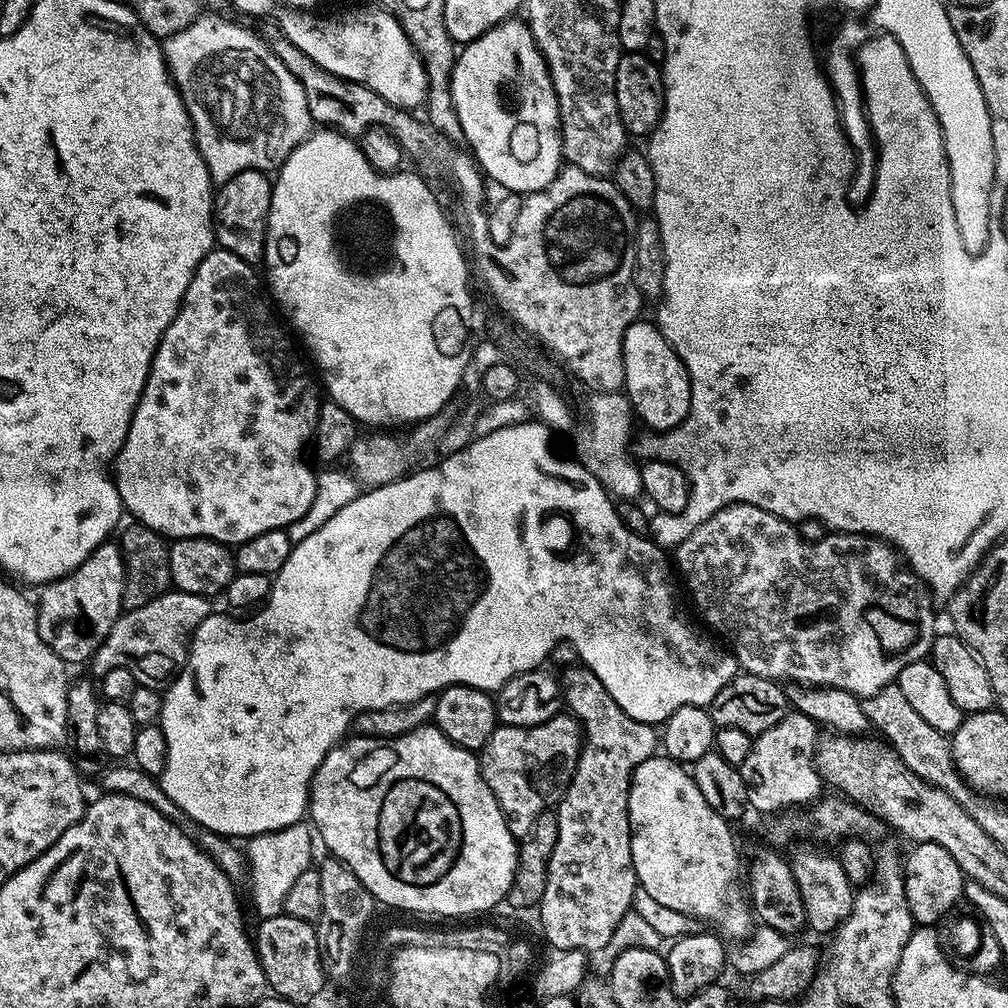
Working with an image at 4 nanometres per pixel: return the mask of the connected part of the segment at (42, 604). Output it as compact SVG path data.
M105 542L99 544L88 560L82 562L70 574L45 584L39 589L40 600L36 604L36 617L38 618L38 630L42 638L50 646L50 650L62 658L65 665L80 664L91 661L96 654L96 648L110 634L114 622L120 617L124 608L124 555L120 553L115 543Z

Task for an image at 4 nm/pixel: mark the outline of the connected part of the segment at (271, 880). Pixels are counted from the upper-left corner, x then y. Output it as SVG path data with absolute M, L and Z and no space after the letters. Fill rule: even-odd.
M307 823L291 824L282 830L258 834L247 841L246 880L252 883L252 904L260 920L284 915L286 893L298 877L313 867L314 832Z

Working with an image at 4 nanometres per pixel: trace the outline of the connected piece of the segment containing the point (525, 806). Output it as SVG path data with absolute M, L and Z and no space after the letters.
M558 714L529 728L495 728L491 738L479 749L478 759L482 778L504 812L512 836L528 836L538 814L549 811L564 795L576 769L581 747L582 724L571 714Z

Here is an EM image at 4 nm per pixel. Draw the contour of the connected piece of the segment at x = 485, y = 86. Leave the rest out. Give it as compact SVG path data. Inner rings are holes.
M523 19L503 20L502 23L491 28L486 34L482 34L474 42L465 44L459 49L456 65L452 71L452 97L454 98L454 106L458 110L458 122L462 122L464 140L467 147L470 149L471 155L474 157L481 173L491 183L493 180L494 183L501 184L501 189L527 194L542 190L558 175L562 167L562 157L564 155L558 98L555 94L554 82L551 81L551 71L548 69L546 61L544 61L544 56L535 42L530 28Z

